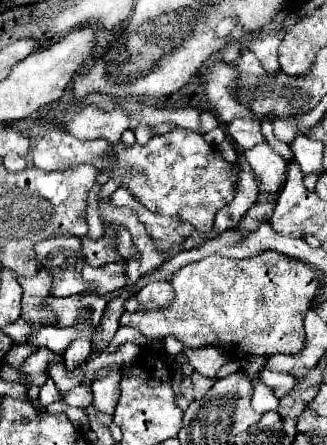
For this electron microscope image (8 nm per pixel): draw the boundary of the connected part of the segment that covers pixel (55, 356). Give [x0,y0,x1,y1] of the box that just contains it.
[19,347,63,387]

